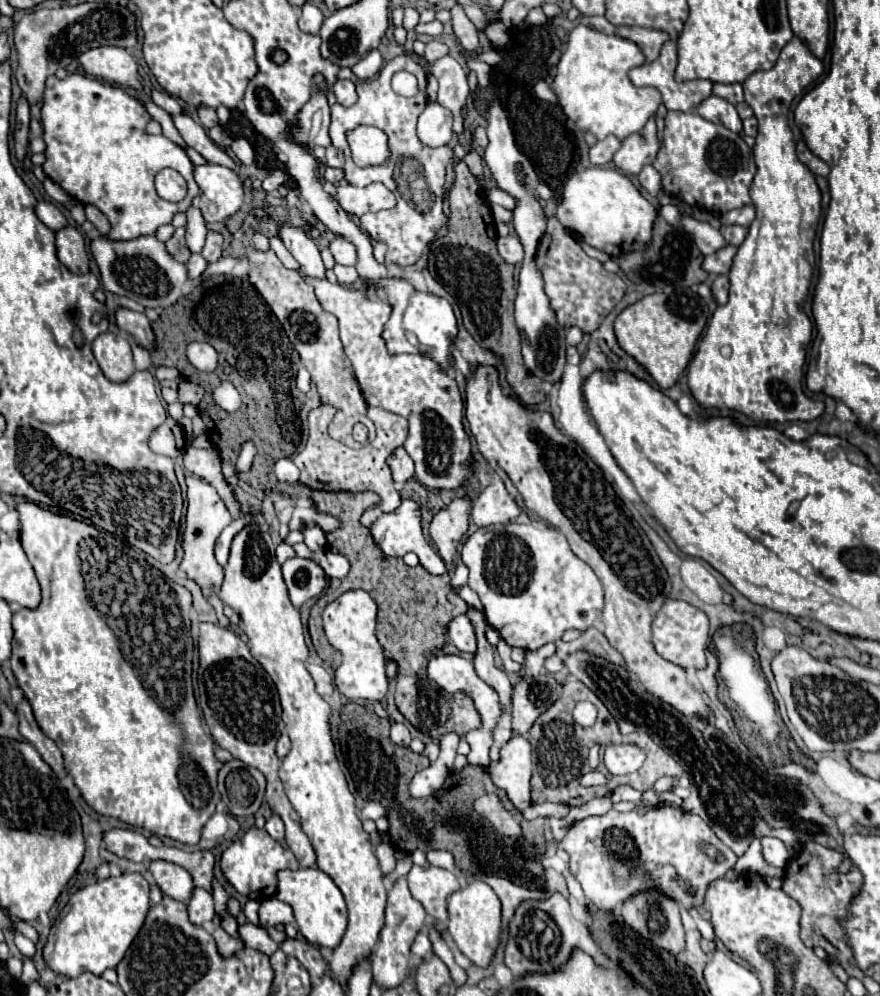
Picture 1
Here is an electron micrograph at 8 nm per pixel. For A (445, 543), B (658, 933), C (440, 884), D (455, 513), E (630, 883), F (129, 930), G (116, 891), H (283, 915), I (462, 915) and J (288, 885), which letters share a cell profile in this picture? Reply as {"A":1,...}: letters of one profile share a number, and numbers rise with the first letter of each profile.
{"A":1,"B":2,"C":3,"D":1,"E":4,"F":5,"G":5,"H":6,"I":7,"J":8}

